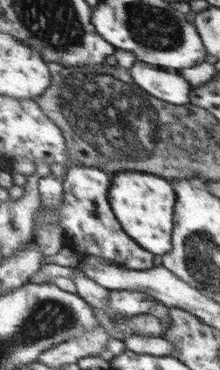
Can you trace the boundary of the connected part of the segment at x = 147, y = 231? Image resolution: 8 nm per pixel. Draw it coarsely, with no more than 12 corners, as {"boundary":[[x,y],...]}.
{"boundary":[[112,174],[111,204],[126,232],[157,256],[173,251],[172,181]]}

